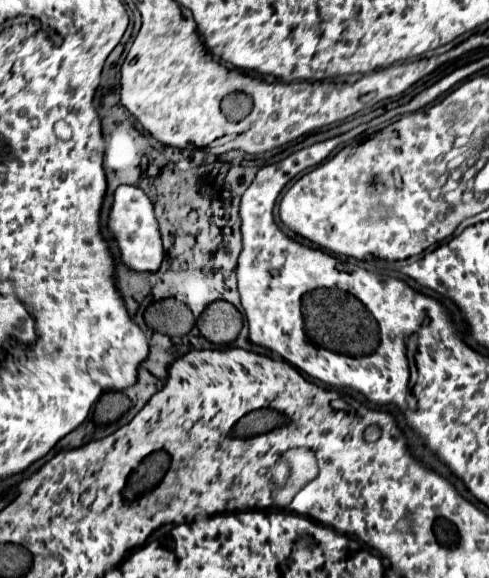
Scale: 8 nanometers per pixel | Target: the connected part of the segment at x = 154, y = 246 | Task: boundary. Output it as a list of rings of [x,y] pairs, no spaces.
[[[118,186],[114,192],[114,204],[108,220],[108,228],[118,240],[122,262],[138,272],[158,272],[164,260],[164,246],[158,230],[158,220],[154,216],[154,204],[146,192],[138,186]]]

